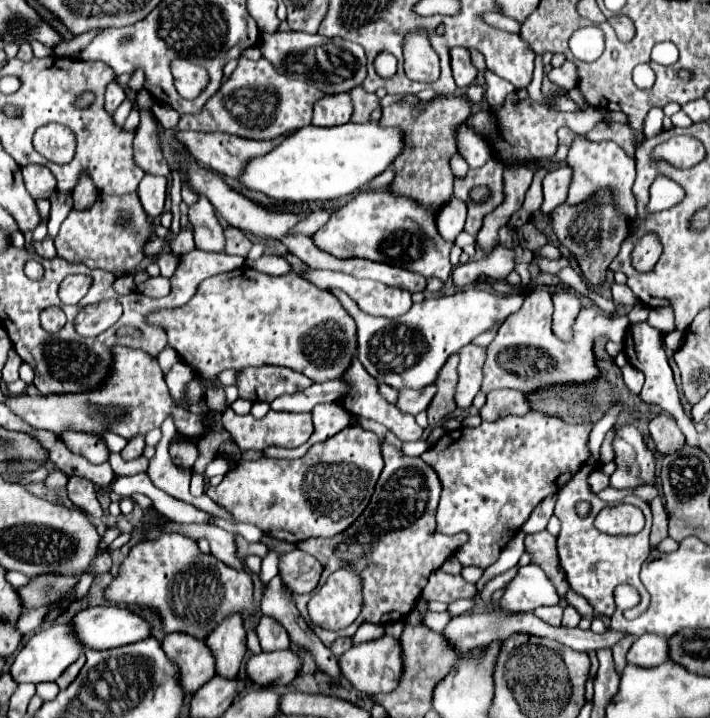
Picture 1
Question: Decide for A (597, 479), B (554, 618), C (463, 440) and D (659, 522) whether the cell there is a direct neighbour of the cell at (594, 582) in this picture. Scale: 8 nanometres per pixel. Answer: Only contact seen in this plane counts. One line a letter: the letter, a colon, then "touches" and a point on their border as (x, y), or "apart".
A: touches (588, 482)
B: apart
C: touches (569, 480)
D: touches (650, 528)

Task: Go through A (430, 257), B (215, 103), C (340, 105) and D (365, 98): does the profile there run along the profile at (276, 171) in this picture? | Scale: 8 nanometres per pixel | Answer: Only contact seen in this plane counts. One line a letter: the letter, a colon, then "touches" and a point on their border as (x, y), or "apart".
A: touches (356, 192)
B: touches (296, 129)
C: touches (329, 126)
D: touches (360, 122)

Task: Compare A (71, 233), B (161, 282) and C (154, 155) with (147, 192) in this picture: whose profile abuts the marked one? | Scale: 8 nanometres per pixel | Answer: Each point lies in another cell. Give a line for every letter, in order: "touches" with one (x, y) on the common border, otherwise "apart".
A: touches (143, 208)
B: apart
C: touches (155, 174)

